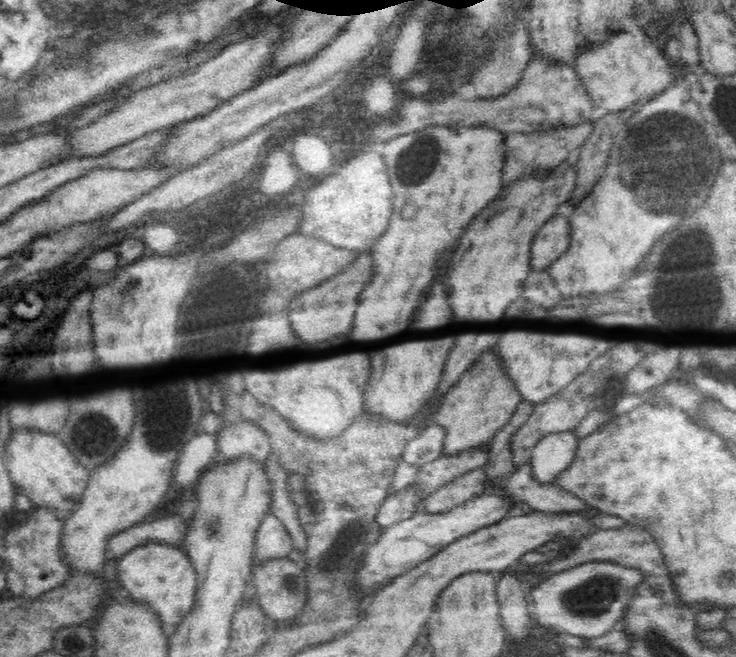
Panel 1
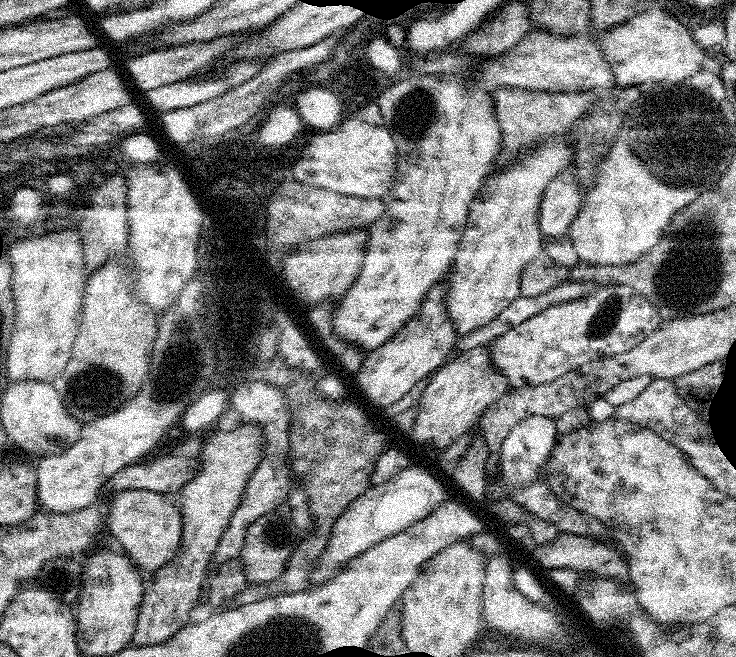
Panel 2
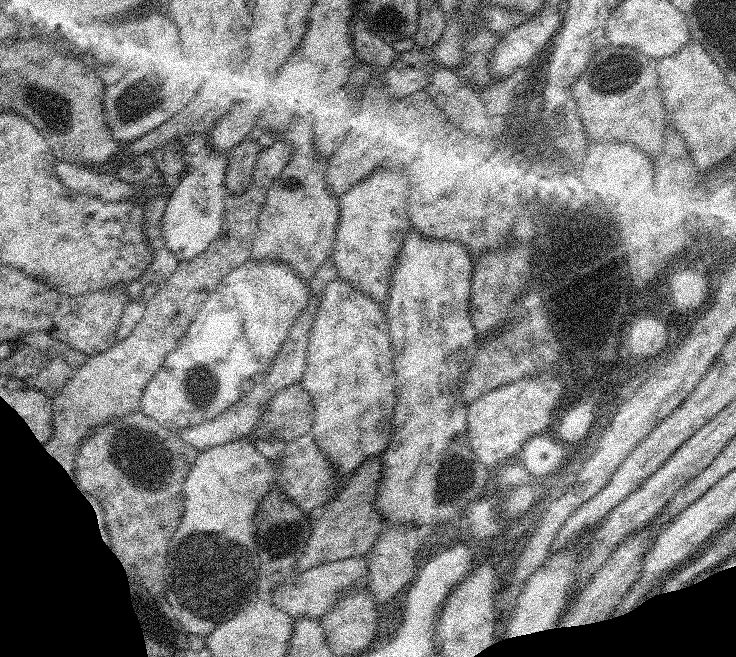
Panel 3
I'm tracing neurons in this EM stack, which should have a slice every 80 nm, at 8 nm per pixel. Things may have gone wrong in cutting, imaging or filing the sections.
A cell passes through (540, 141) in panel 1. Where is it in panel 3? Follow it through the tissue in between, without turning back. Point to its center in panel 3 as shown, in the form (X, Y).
(346, 526)

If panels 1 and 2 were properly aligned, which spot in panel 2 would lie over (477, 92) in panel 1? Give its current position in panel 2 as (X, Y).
(474, 40)

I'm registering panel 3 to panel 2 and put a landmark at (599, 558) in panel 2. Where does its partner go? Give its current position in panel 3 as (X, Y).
(88, 169)

